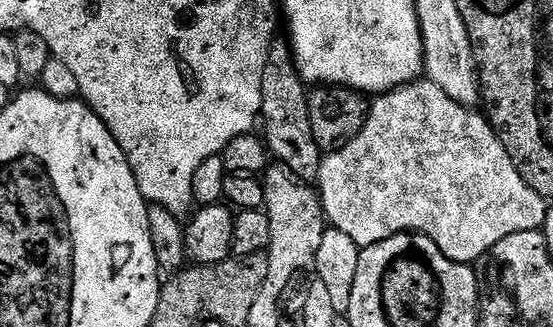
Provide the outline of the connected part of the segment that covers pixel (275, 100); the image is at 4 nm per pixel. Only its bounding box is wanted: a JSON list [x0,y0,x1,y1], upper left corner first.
[261,40,321,184]

